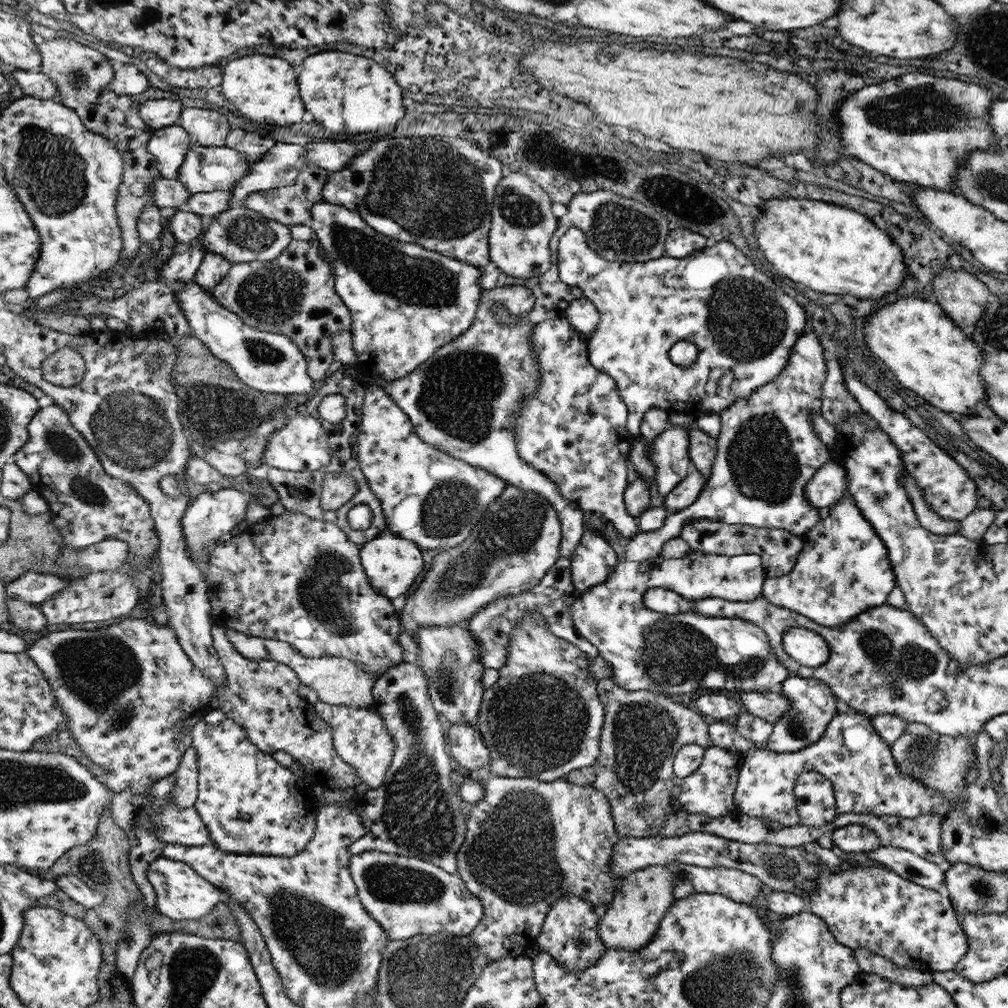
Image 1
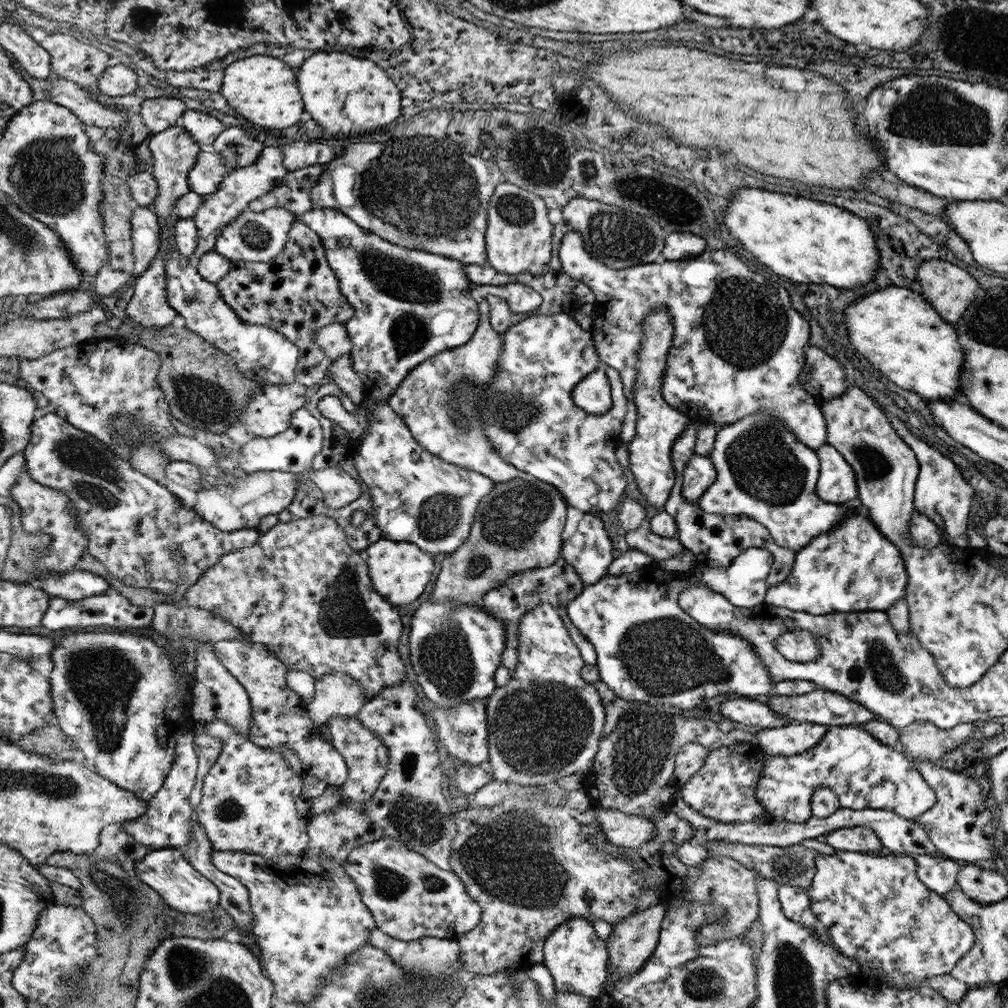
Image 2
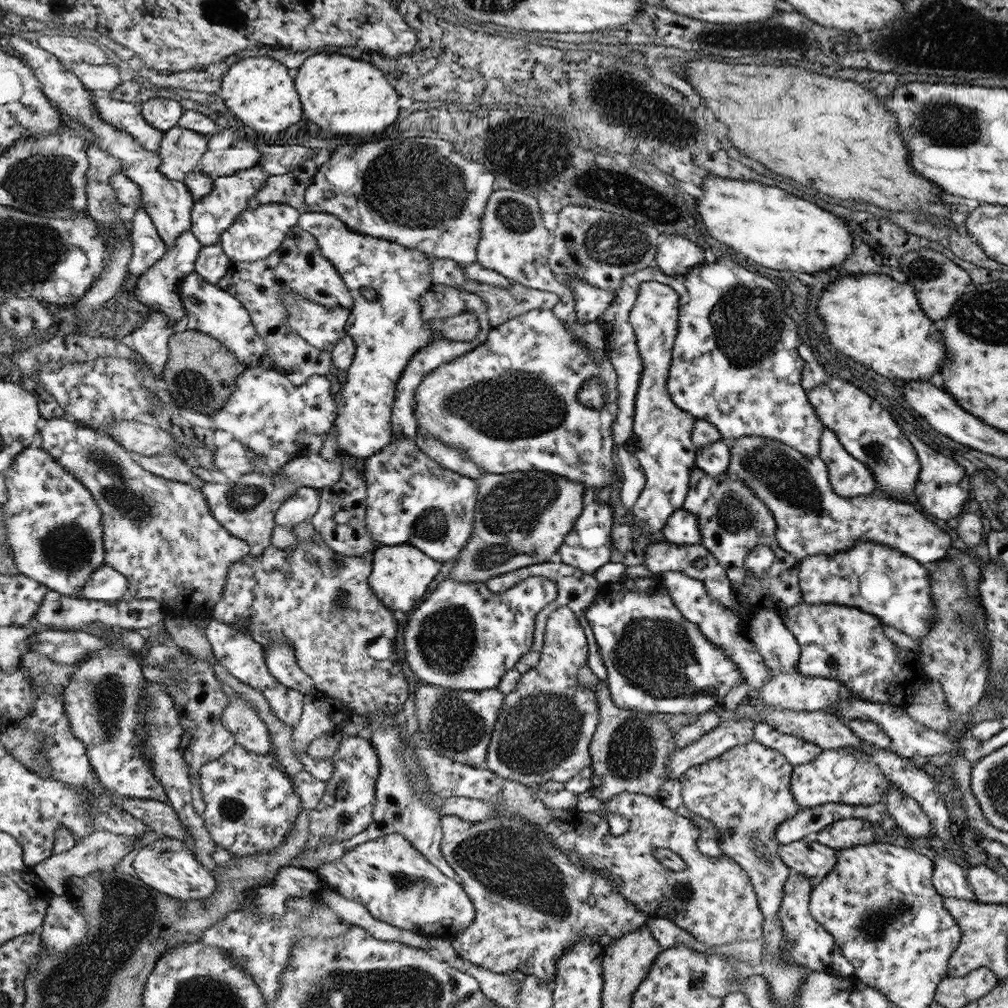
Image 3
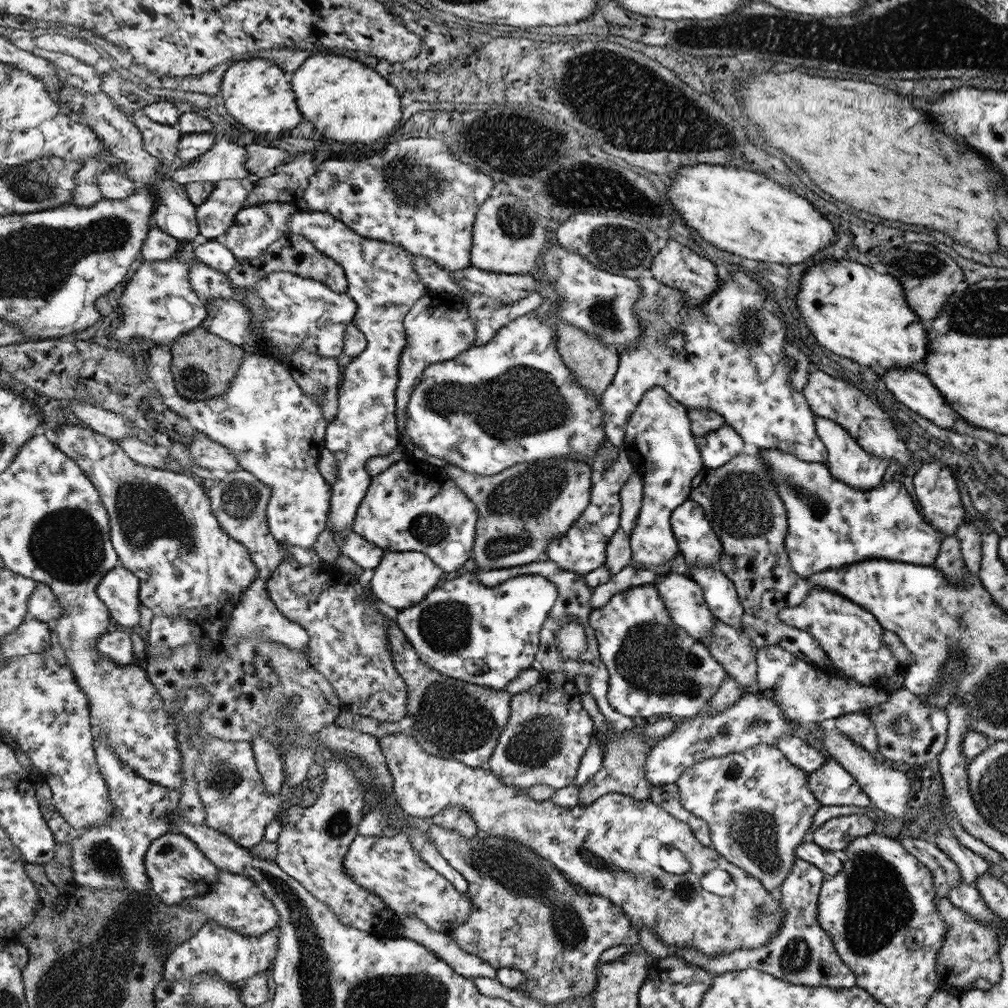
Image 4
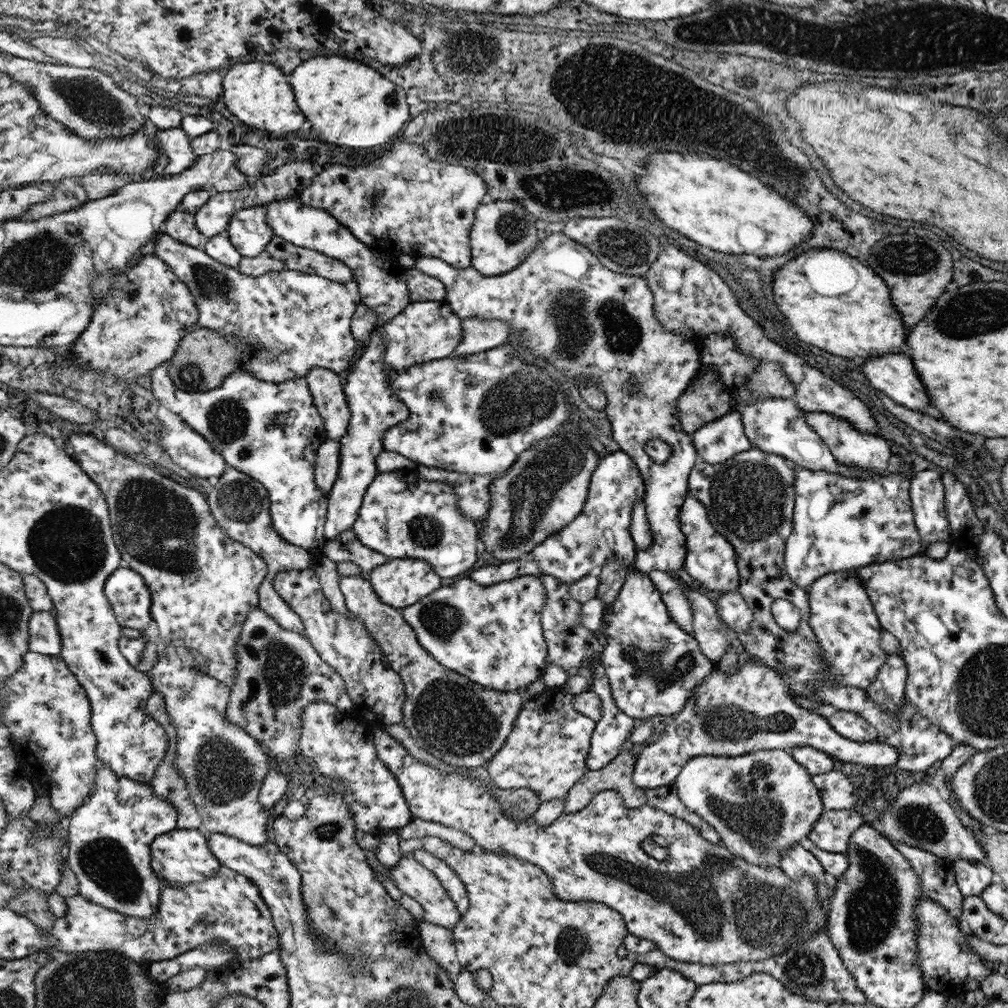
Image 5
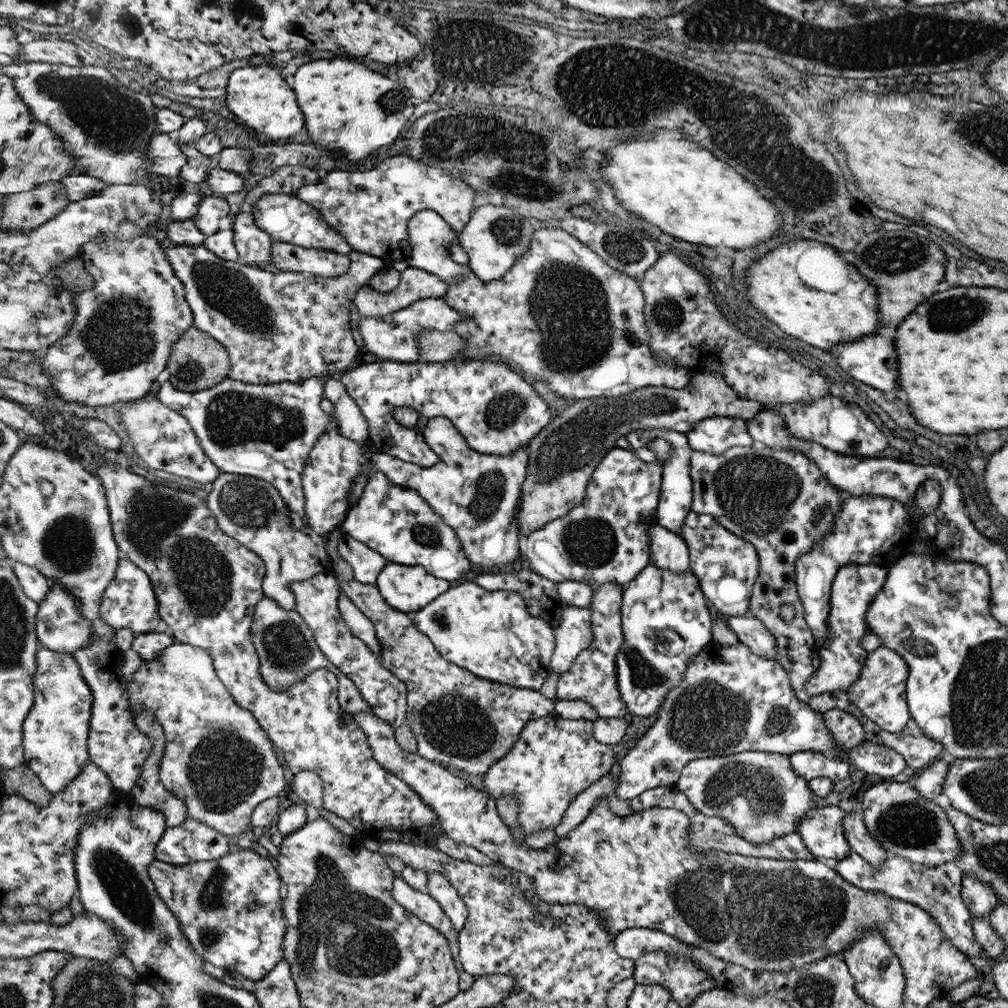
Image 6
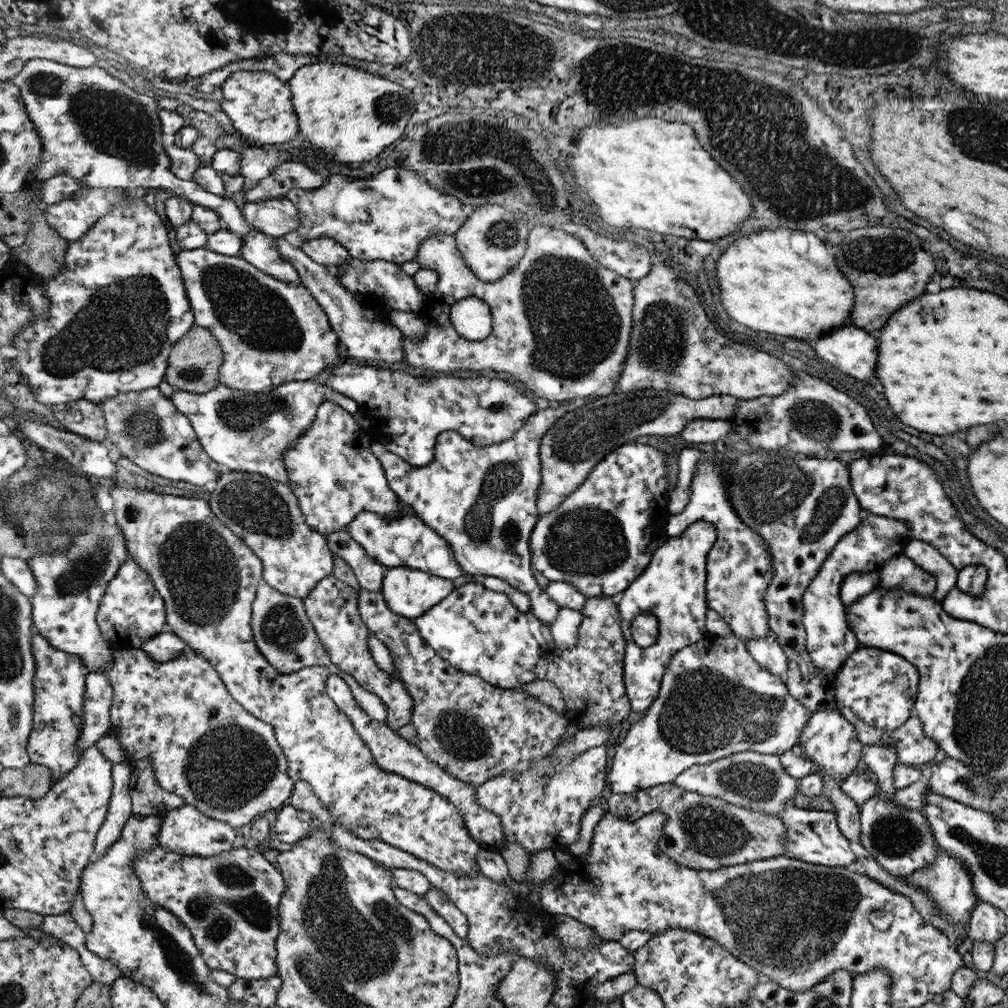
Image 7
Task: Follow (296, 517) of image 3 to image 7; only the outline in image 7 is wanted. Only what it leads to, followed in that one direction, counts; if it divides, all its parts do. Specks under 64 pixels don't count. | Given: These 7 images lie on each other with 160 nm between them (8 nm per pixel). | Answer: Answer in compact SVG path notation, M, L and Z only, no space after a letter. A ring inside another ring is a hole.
M312 379L284 382L283 385L260 395L218 384L215 389L201 394L174 389L167 397L181 414L190 419L196 438L213 462L230 471L261 474L281 483L288 482L284 452L309 428L321 402L329 400L352 415L358 409L352 398L347 398Z

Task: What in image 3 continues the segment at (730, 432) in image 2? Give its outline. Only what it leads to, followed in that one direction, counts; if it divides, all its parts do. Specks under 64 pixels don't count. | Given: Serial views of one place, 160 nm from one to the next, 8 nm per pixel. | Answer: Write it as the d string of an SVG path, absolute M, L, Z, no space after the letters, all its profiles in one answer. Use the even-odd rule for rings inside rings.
M755 435L729 440L728 447L730 457L726 472L732 475L732 478L739 478L741 482L751 487L752 493L768 506L769 512L772 512L777 522L776 541L781 550L792 555L798 564L805 557L813 555L831 557L835 553L844 553L856 545L857 541L873 541L890 546L925 566L944 558L950 548L949 535L925 519L912 504L875 491L853 498L837 495L832 490L828 469L818 456L809 458L785 443Z

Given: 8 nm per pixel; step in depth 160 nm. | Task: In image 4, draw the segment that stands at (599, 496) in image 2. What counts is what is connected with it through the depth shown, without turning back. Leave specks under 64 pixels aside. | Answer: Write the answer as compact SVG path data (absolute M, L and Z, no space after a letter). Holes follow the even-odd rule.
M529 311L527 314L518 316L510 320L505 326L495 331L490 341L481 346L472 345L471 348L459 353L444 363L434 363L428 369L424 369L420 381L413 387L408 408L405 409L406 423L403 432L399 435L407 437L415 446L424 450L429 456L446 460L449 465L456 466L464 471L473 474L491 476L500 473L502 470L515 466L520 462L538 462L544 458L574 458L574 460L585 460L587 456L593 456L593 452L602 444L601 440L606 440L603 434L603 414L600 407L600 398L586 391L584 387L573 378L571 384L571 372L555 350L555 340L553 340L553 328L547 322L548 316L539 316L539 312Z

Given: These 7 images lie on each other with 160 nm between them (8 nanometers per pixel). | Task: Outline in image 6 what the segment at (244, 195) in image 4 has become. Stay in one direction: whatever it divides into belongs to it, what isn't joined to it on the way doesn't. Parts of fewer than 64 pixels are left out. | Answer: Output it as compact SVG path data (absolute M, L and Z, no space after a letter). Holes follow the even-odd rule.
M206 193L200 200L200 207L194 217L190 219L193 225L205 237L218 232L219 220L227 216L229 208L225 203L224 196L217 197L214 194Z

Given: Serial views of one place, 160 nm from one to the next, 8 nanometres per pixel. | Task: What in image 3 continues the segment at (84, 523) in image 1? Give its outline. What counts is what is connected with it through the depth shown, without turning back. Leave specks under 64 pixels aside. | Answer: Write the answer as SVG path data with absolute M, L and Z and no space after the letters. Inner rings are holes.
M63 417L52 418L46 422L46 425L40 430L42 436L41 447L44 447L53 458L60 461L60 465L64 466L75 478L79 478L85 486L89 488L93 496L96 496L97 504L101 507L101 512L104 514L104 547L107 550L105 557L106 564L112 566L115 570L121 571L129 579L129 592L134 599L153 599L163 606L166 612L168 606L176 613L180 612L181 616L186 616L190 620L195 617L201 617L207 620L212 618L212 606L223 597L224 582L227 580L228 569L233 566L240 558L243 558L251 552L251 548L244 539L231 536L218 522L211 516L209 507L204 499L204 494L200 490L193 490L191 485L183 482L175 482L172 479L161 478L160 475L155 475L152 471L145 470L137 461L135 454L128 451L115 438L105 436L98 433L89 427L75 424L72 421L63 419Z

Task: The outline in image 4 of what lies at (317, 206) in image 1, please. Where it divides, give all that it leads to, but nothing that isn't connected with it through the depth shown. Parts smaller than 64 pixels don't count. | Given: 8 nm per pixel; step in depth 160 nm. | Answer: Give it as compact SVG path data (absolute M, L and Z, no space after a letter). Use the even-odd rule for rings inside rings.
M295 210L295 213L291 214L291 217L288 218L288 229L287 232L291 234L297 234L301 238L305 238L307 242L311 243L317 251L323 252L325 256L328 256L331 259L334 259L337 263L343 267L345 276L347 276L348 287L347 294L349 294L353 302L356 302L356 314L352 318L351 324L355 325L357 330L360 330L364 334L364 339L366 340L365 349L355 358L353 358L345 369L341 372L342 376L338 384L338 412L333 418L333 422L329 421L327 424L327 432L324 436L324 447L327 450L330 450L330 453L333 454L336 460L336 471L337 478L335 482L331 484L331 498L329 499L328 504L328 522L332 524L331 529L337 529L338 531L350 530L352 522L355 520L356 510L360 506L360 502L364 499L365 494L367 493L368 486L371 482L371 475L367 473L365 469L365 462L368 458L386 455L392 452L393 449L399 444L398 437L398 427L396 426L396 399L395 399L395 390L397 382L399 382L399 362L400 355L404 351L405 342L407 342L407 335L404 331L404 318L405 315L409 312L409 309L415 304L417 300L427 294L427 288L420 281L419 276L416 274L414 266L414 257L409 254L408 251L402 250L399 246L392 246L391 244L385 242L378 242L377 240L367 239L361 235L357 235L355 231L350 230L344 223L341 223L339 219L333 218L332 215L325 212L316 212L316 211L299 211Z

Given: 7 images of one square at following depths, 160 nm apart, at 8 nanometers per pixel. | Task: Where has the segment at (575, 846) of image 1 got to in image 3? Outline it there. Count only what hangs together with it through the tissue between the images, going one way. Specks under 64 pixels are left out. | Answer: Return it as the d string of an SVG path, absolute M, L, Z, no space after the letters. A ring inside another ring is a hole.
M497 815L471 823L458 816L441 817L440 853L459 876L458 882L475 907L475 920L452 937L451 945L459 958L497 974L509 971L533 975L543 982L555 981L559 958L585 937L601 934L616 938L643 926L649 916L637 910L629 899L614 890L612 880L599 869L588 867L581 859L561 852L537 826L521 817Z

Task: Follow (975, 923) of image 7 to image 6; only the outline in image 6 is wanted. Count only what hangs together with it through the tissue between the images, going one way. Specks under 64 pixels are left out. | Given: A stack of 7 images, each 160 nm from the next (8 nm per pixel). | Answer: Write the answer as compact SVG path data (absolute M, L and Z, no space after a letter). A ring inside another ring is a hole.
M965 875L961 884L961 900L973 917L988 918L991 909L998 903L996 894L988 884L978 881L973 875Z

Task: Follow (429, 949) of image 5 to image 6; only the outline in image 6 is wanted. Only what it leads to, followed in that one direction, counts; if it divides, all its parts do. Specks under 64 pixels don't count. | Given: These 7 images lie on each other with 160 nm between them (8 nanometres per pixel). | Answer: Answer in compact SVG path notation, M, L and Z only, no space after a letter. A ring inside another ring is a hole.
M395 877L392 882L393 900L412 912L421 922L428 924L431 928L437 930L441 936L445 937L451 956L453 957L453 965L458 974L458 989L460 991L467 990L474 977L463 972L459 966L458 959L458 931L453 928L450 920L443 914L439 903L431 898L426 892L422 893L413 890L401 877Z

